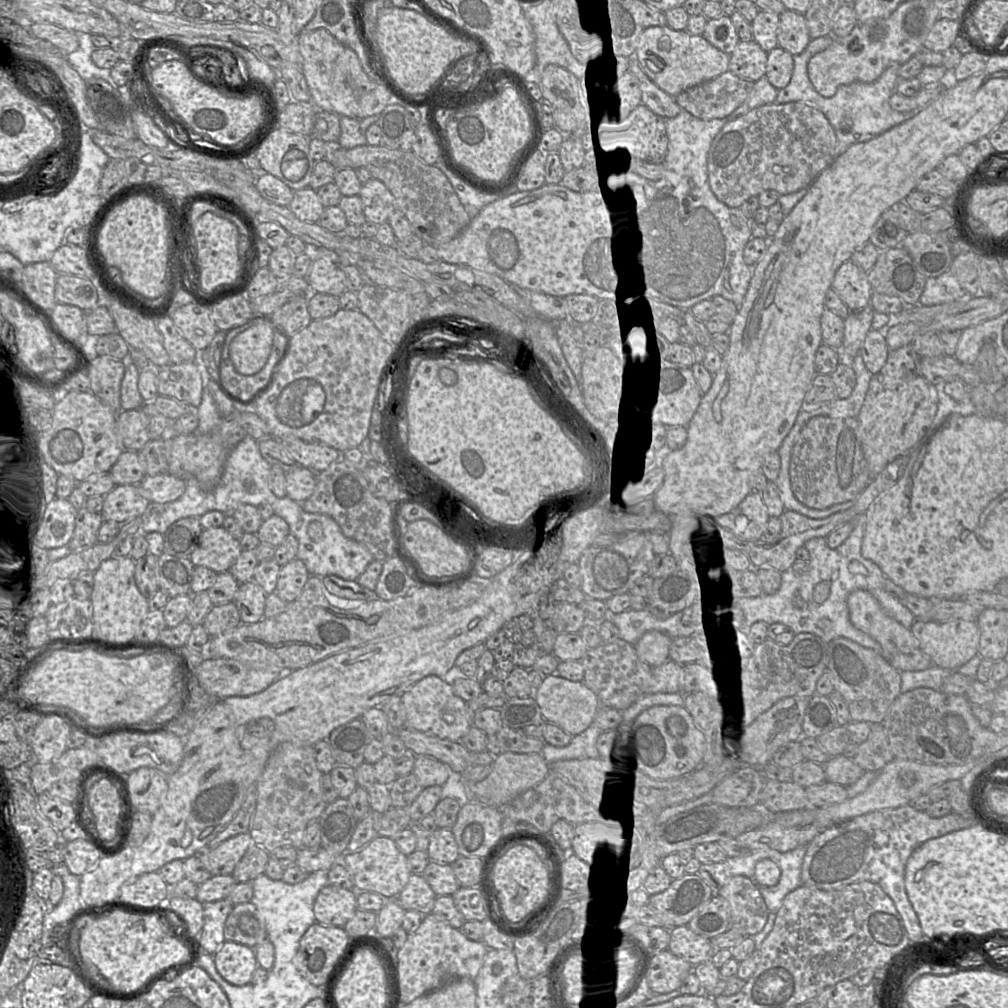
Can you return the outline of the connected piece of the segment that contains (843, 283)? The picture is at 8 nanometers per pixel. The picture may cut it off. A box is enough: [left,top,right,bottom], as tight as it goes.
[830,261,874,312]

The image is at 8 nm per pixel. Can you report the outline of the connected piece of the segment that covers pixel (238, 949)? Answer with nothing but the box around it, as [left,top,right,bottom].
[213,940,258,986]

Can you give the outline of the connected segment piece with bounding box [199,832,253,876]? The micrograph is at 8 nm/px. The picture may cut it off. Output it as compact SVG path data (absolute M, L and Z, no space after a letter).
M248 832L241 833L228 838L215 848L207 848L199 856L212 876L231 875L252 844L251 835Z

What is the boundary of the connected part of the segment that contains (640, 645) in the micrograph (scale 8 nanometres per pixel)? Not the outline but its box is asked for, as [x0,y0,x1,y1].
[634,631,674,667]

